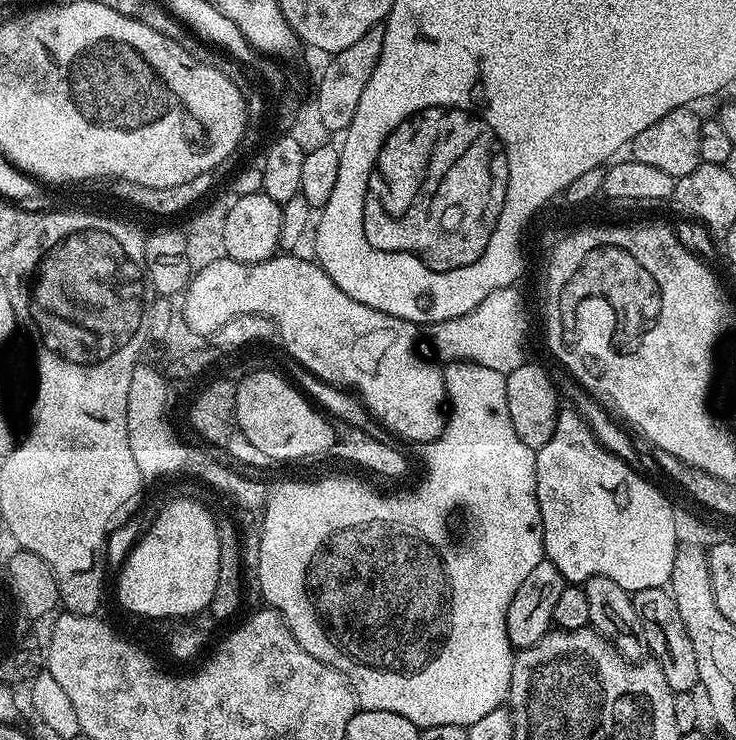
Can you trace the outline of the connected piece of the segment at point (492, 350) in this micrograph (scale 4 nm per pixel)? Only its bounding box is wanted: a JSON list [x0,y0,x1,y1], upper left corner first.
[431,286,528,374]

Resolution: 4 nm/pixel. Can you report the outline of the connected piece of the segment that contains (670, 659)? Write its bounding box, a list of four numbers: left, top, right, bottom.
[632,587,700,693]

